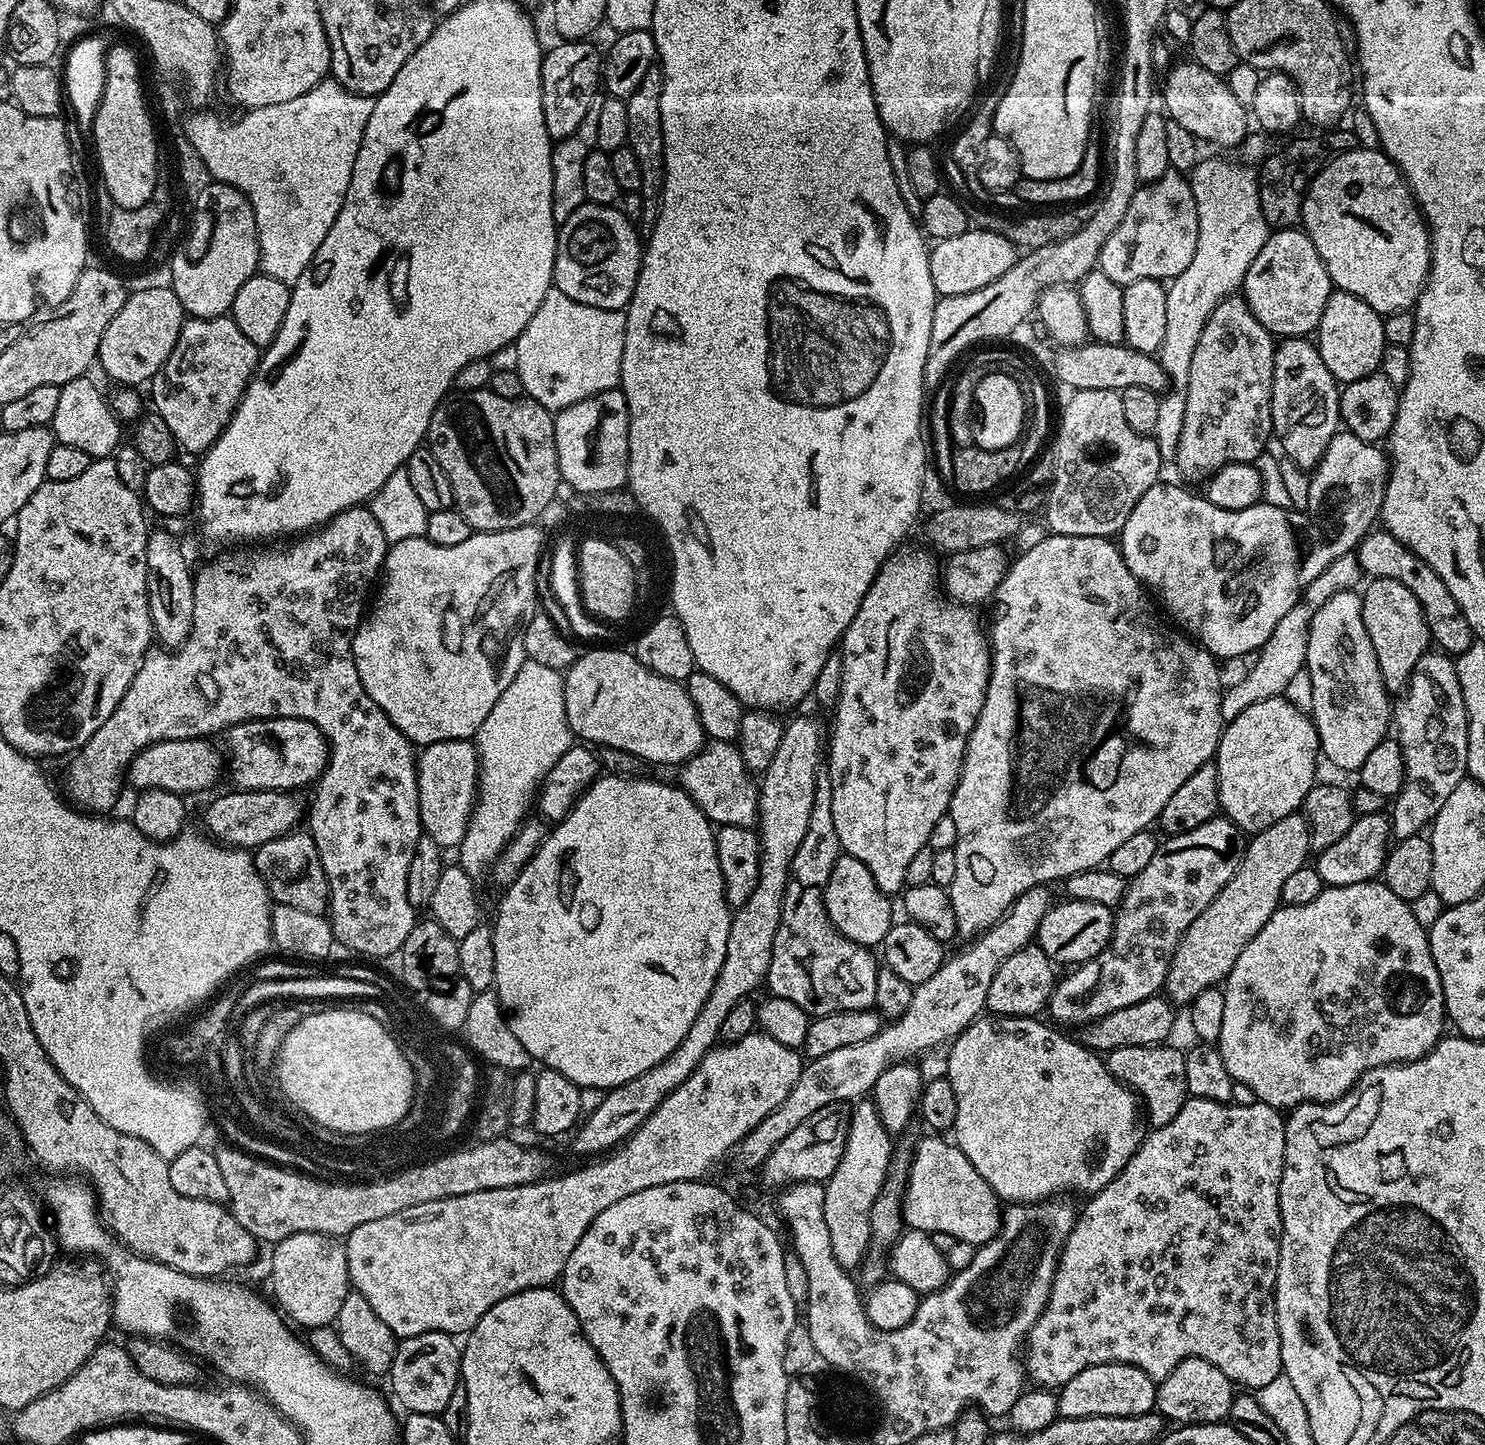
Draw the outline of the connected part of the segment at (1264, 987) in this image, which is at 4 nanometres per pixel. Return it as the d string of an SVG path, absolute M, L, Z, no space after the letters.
M1379 879L1358 882L1354 886L1325 886L1314 898L1314 902L1306 902L1306 906L1283 905L1276 913L1246 942L1246 950L1238 954L1238 962L1234 962L1234 970L1225 978L1223 985L1226 1007L1222 1018L1222 1034L1218 1047L1222 1054L1222 1062L1226 1062L1226 1070L1230 1070L1230 1078L1237 1085L1249 1088L1255 1099L1268 1104L1277 1110L1291 1110L1300 1104L1328 1104L1332 1100L1353 1091L1357 1087L1362 1074L1387 1064L1409 1064L1411 1060L1422 1058L1445 1035L1446 1013L1442 982L1438 978L1438 970L1434 966L1434 958L1428 945L1428 929L1414 918L1409 901L1398 898L1394 890L1390 890Z

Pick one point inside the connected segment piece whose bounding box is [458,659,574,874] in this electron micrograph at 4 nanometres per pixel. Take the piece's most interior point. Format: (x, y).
(527, 731)

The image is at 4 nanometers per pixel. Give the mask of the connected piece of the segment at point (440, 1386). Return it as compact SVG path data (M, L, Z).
M427 1332L417 1336L403 1337L396 1345L394 1362L390 1379L392 1392L405 1404L408 1412L442 1414L446 1410L446 1402L450 1402L450 1394L462 1382L460 1378L459 1343L455 1344L453 1337L447 1332Z

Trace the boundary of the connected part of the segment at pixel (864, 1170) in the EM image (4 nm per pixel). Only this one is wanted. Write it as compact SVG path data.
M861 1098L851 1105L848 1118L848 1137L842 1150L842 1158L838 1158L838 1166L834 1166L834 1174L824 1184L824 1213L826 1227L830 1229L830 1246L834 1250L834 1258L846 1270L859 1269L870 1252L872 1231L870 1230L870 1210L874 1210L874 1202L882 1190L884 1180L888 1176L890 1161L894 1155L892 1148L893 1133L882 1126L882 1118L878 1118L878 1110L871 1099Z

